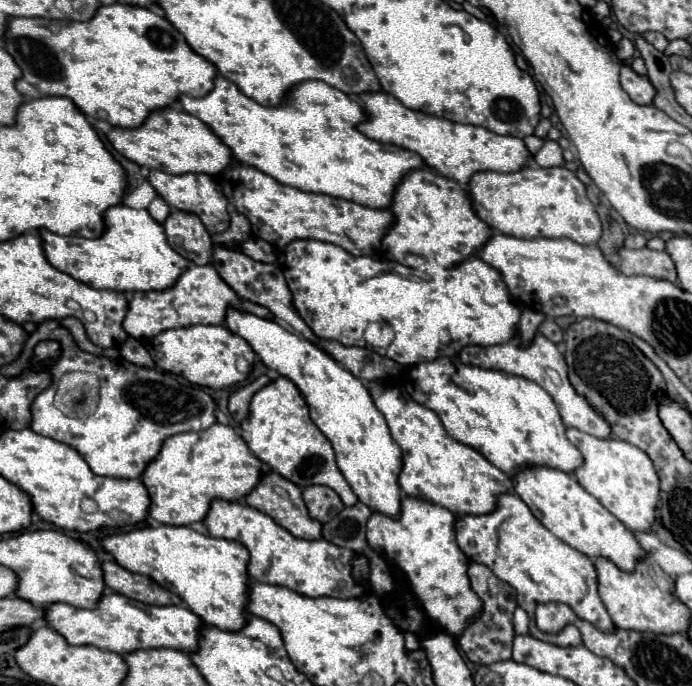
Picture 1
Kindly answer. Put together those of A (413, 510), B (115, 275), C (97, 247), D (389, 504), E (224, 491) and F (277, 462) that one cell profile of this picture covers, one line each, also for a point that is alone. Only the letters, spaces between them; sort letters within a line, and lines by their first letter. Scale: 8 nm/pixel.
A
B C
D
E
F

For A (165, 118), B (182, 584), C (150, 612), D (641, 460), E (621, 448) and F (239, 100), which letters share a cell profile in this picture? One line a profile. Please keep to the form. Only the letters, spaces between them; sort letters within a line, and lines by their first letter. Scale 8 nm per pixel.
A
B
C
D E
F

